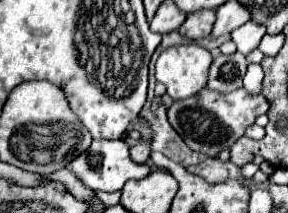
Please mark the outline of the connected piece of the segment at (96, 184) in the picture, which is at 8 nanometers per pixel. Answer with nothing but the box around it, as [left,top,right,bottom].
[70,139,150,191]

